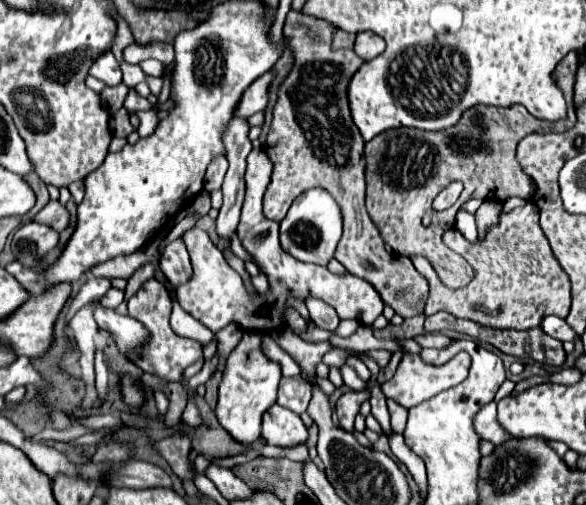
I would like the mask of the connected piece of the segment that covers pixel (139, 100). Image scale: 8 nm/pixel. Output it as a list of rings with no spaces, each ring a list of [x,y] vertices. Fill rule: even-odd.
[[[131,88],[123,106],[129,112],[144,111],[144,110],[165,110],[168,111],[174,106],[171,98],[169,98],[165,103],[151,105],[147,98],[143,98],[138,95],[134,88]]]

